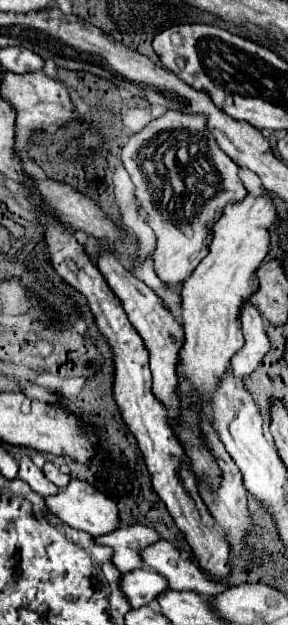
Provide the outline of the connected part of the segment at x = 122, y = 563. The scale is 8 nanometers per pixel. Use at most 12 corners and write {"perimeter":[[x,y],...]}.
{"perimeter":[[142,523],[94,537],[112,547],[120,573],[142,567],[140,549],[160,539]]}

